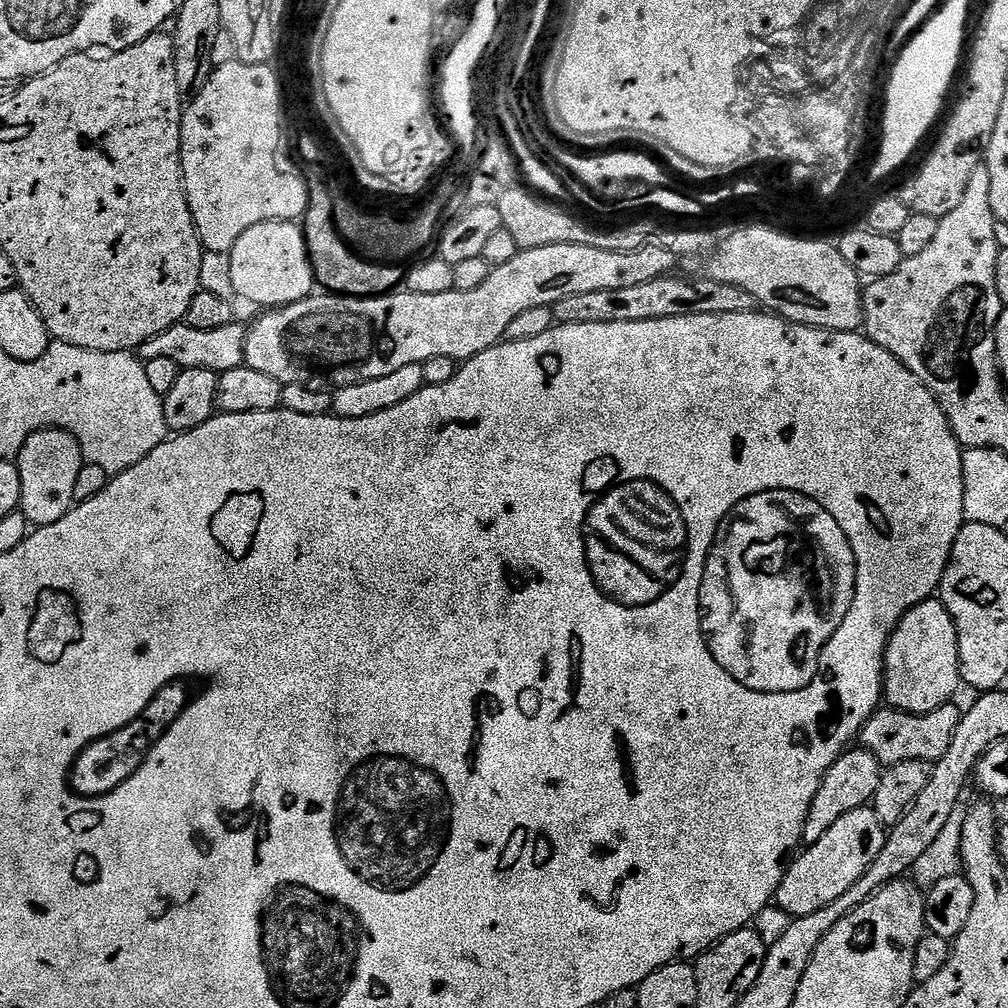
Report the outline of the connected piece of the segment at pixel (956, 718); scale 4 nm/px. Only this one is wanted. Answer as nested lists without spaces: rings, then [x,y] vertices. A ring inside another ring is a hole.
[[[949,702],[926,714],[902,712],[899,708],[884,706],[873,712],[860,729],[858,740],[884,766],[911,760],[935,762],[942,758],[942,754],[946,754],[946,750],[950,750],[950,742],[954,742],[954,730],[958,730],[961,715],[962,708],[956,702]]]

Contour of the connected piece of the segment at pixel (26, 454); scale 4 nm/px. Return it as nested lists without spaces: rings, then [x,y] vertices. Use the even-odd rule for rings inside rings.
[[[42,428],[26,438],[14,463],[22,478],[19,511],[26,514],[29,525],[43,526],[58,522],[58,518],[65,516],[77,503],[74,486],[86,461],[74,434],[61,428]]]

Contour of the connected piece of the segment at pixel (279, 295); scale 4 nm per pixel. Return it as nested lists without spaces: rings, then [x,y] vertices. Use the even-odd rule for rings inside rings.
[[[268,220],[254,226],[238,238],[231,253],[230,270],[234,274],[234,290],[239,299],[249,300],[252,304],[265,304],[265,309],[275,310],[313,295],[312,264],[308,260],[308,248],[304,245],[299,223]]]

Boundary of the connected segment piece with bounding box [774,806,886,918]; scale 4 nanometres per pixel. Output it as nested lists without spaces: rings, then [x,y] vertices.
[[[865,806],[858,810],[850,810],[850,814],[842,814],[818,842],[807,845],[787,865],[782,882],[776,891],[775,907],[787,912],[789,917],[814,914],[814,910],[822,910],[834,898],[842,898],[858,878],[866,874],[870,862],[878,858],[878,850],[882,850],[886,835],[886,825],[880,821],[876,809]]]

